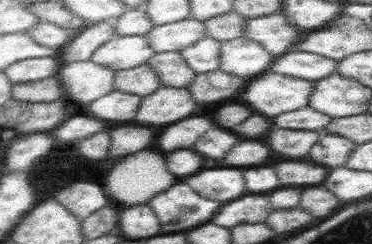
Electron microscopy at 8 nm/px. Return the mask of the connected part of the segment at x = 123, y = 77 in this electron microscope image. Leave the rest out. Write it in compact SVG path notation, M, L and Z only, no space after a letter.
M146 64L114 71L114 78L112 78L112 89L139 97L148 96L160 87L158 75Z

